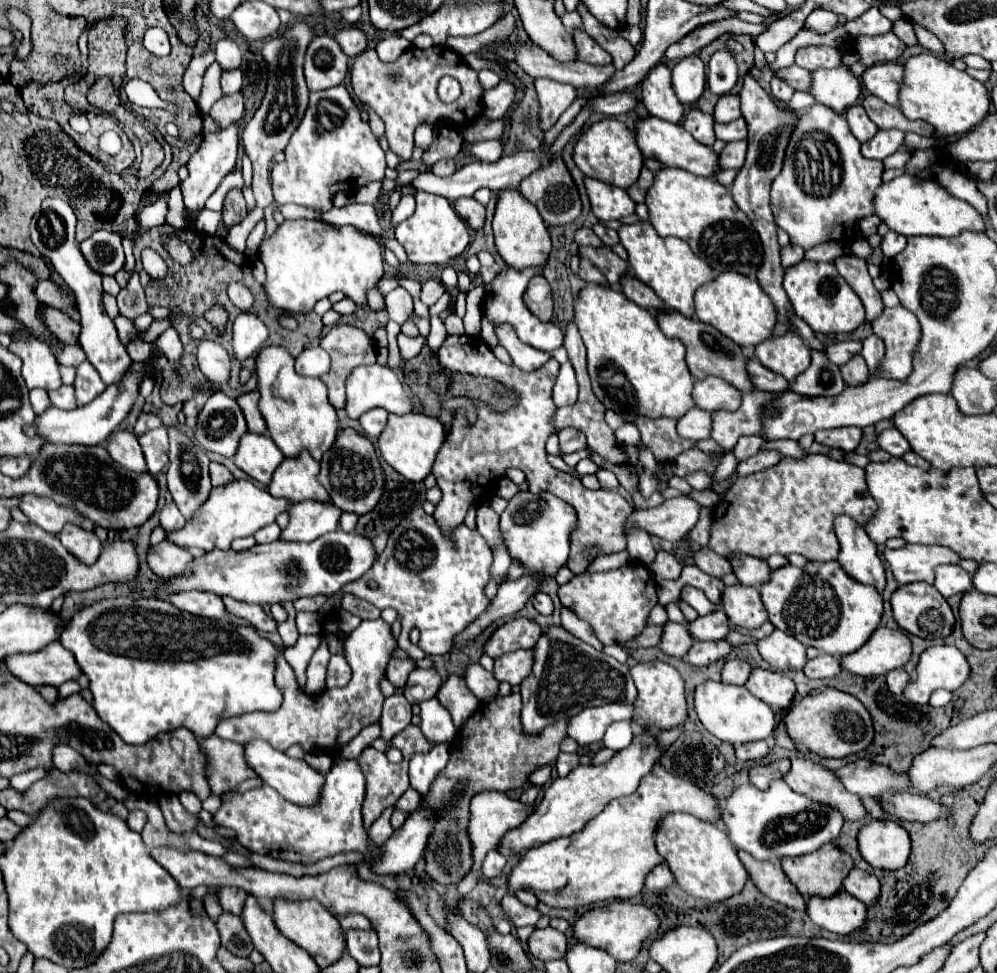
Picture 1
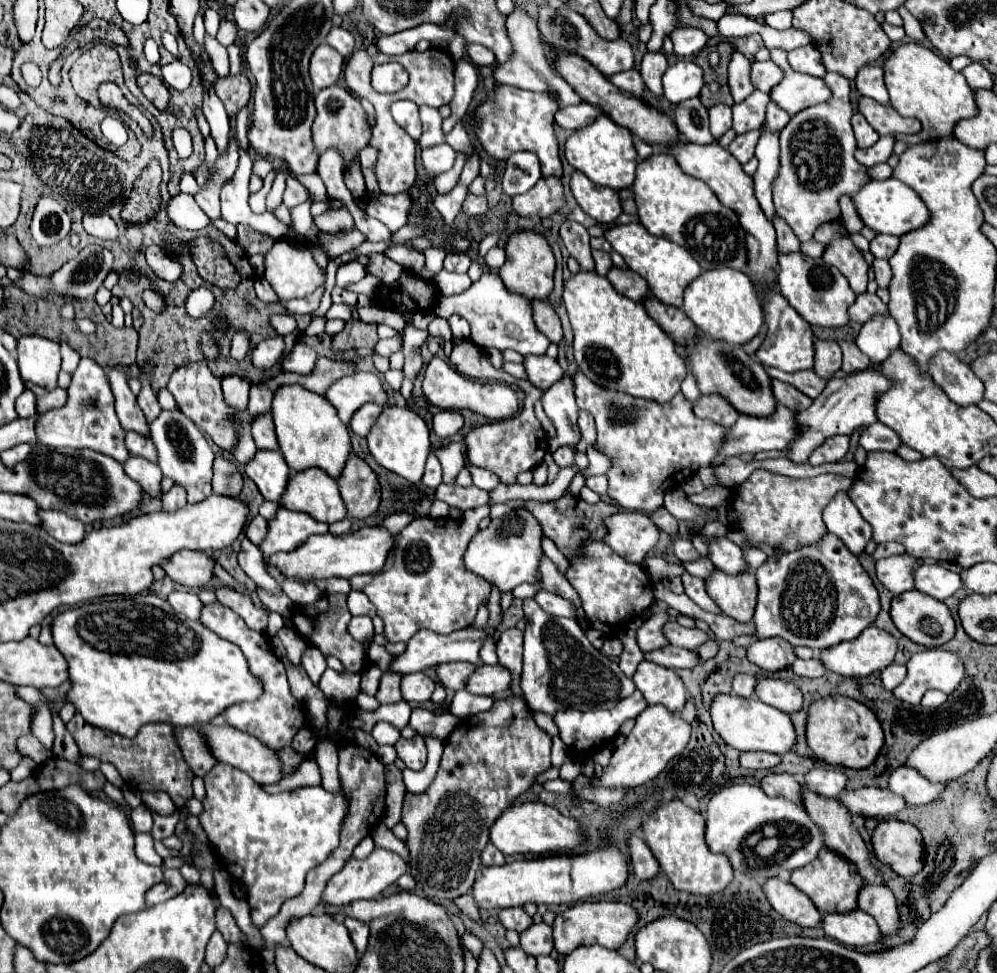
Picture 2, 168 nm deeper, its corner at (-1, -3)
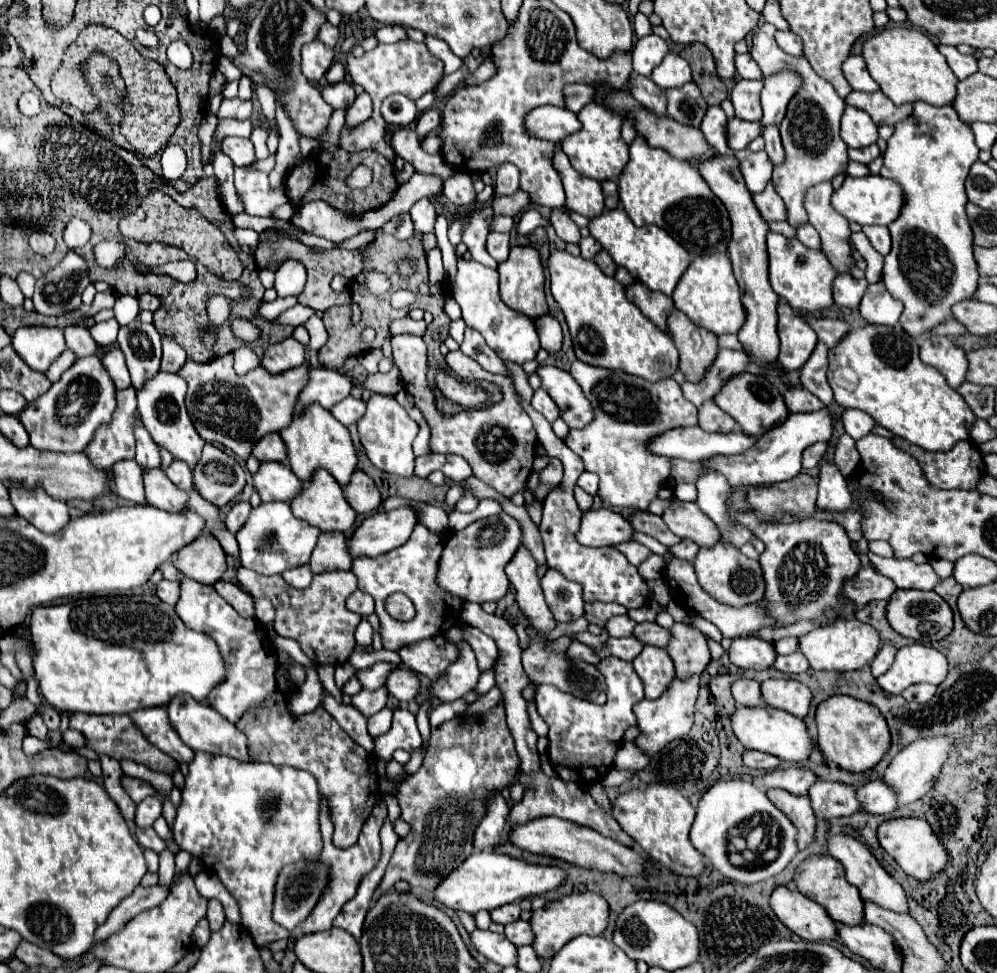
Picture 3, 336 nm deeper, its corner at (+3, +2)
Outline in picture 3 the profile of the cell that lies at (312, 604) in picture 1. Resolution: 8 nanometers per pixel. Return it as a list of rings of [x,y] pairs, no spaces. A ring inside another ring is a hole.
[[[308,564],[298,566],[298,568],[292,568],[292,570],[284,570],[284,574],[282,574],[282,578],[288,584],[292,584],[294,588],[306,588],[312,582],[312,576],[314,574],[312,574],[312,570],[310,570]]]

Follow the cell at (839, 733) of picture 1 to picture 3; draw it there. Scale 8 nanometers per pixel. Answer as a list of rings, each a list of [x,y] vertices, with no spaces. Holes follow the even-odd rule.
[[[832,696],[816,710],[818,722],[818,748],[830,762],[836,762],[848,772],[866,772],[874,768],[890,750],[890,730],[876,706],[856,700],[852,696]]]

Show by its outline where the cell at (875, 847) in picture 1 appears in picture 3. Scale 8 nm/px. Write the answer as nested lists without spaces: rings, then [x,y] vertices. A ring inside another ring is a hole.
[[[894,818],[878,828],[880,846],[896,860],[896,864],[916,880],[932,880],[948,864],[948,852],[924,818]]]

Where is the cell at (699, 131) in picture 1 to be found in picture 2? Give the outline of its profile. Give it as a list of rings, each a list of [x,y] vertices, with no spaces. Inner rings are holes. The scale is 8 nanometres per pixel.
[[[688,99],[676,105],[674,121],[678,125],[680,139],[690,143],[714,143],[714,135],[710,133],[708,109],[700,103],[700,99]]]

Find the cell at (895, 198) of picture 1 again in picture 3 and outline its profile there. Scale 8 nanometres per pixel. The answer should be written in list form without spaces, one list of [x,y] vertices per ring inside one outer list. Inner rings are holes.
[[[846,176],[844,184],[838,190],[834,190],[830,202],[832,202],[832,208],[838,214],[842,214],[844,218],[848,218],[850,222],[858,222],[860,226],[864,226],[864,224],[888,226],[896,218],[896,214],[900,214],[902,194],[900,194],[900,186],[896,186],[896,182],[892,182],[888,178],[880,178],[880,176],[852,178],[852,176]]]

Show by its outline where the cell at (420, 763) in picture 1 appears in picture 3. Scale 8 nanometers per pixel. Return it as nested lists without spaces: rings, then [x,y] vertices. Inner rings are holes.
[[[396,708],[394,710],[394,718],[392,718],[392,726],[386,734],[374,738],[374,754],[380,760],[390,760],[392,752],[402,748],[402,750],[416,750],[420,746],[422,738],[416,726],[416,716],[408,710]]]

